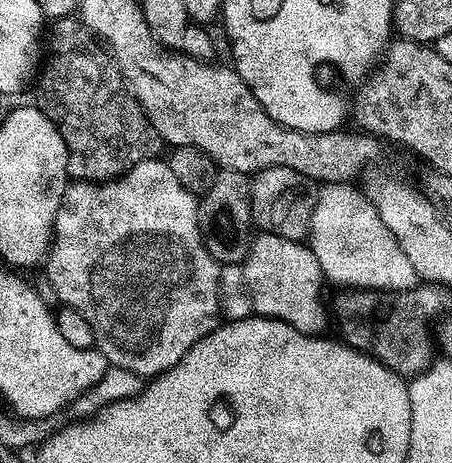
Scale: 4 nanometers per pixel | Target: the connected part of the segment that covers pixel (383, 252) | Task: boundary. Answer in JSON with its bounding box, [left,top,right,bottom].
[308,182,419,293]

